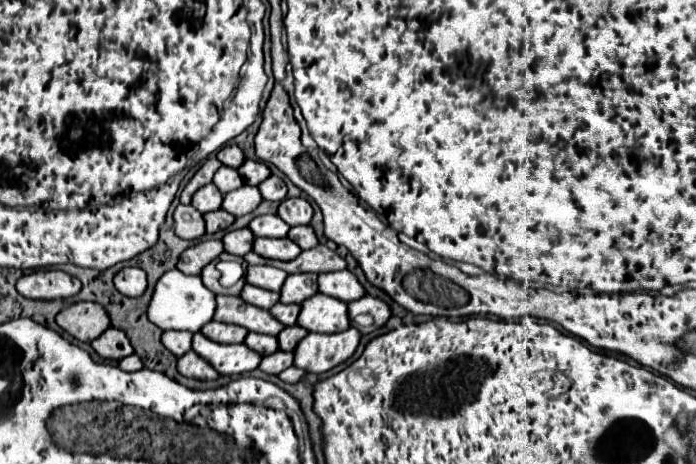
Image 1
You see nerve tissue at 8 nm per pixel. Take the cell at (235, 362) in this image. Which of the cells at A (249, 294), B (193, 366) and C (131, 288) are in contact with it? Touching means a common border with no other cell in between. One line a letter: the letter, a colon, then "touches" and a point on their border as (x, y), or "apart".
A: apart
B: touches (206, 361)
C: apart

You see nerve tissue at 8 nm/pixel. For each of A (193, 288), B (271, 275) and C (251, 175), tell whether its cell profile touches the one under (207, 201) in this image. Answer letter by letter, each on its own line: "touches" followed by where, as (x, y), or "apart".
A: apart
B: apart
C: apart

